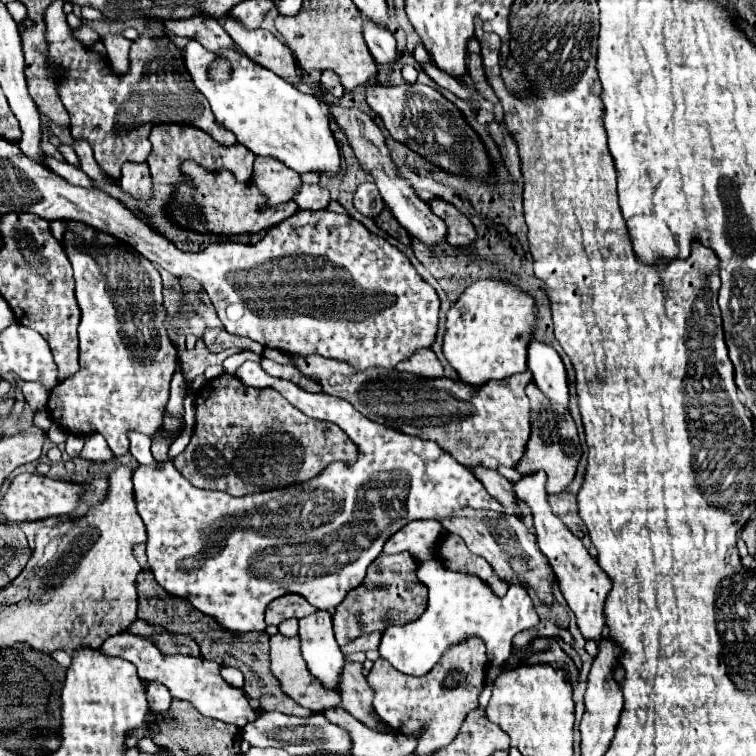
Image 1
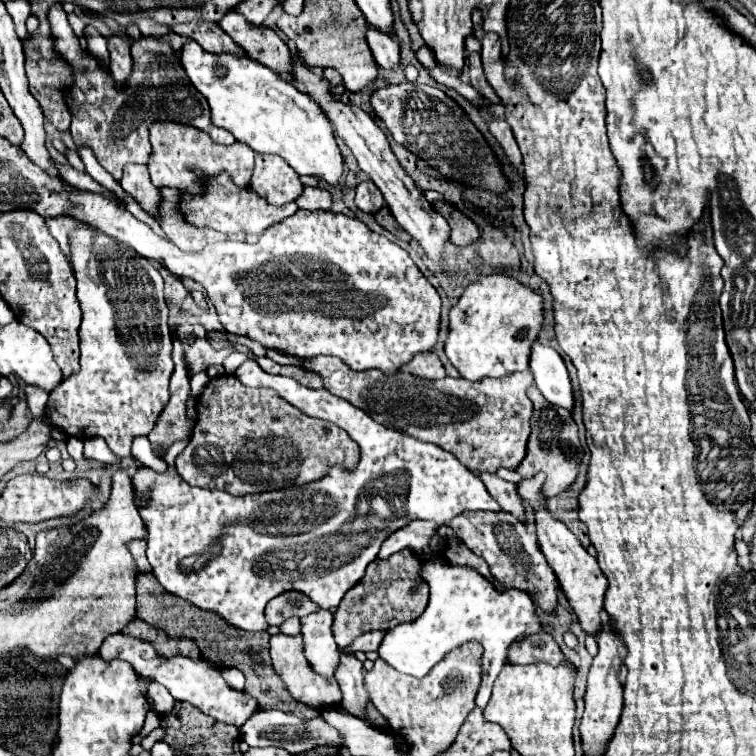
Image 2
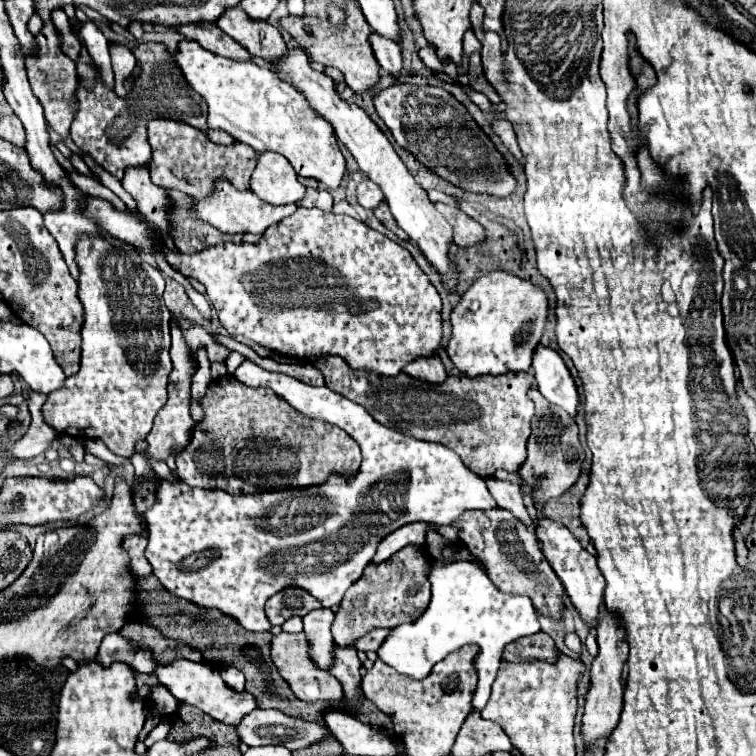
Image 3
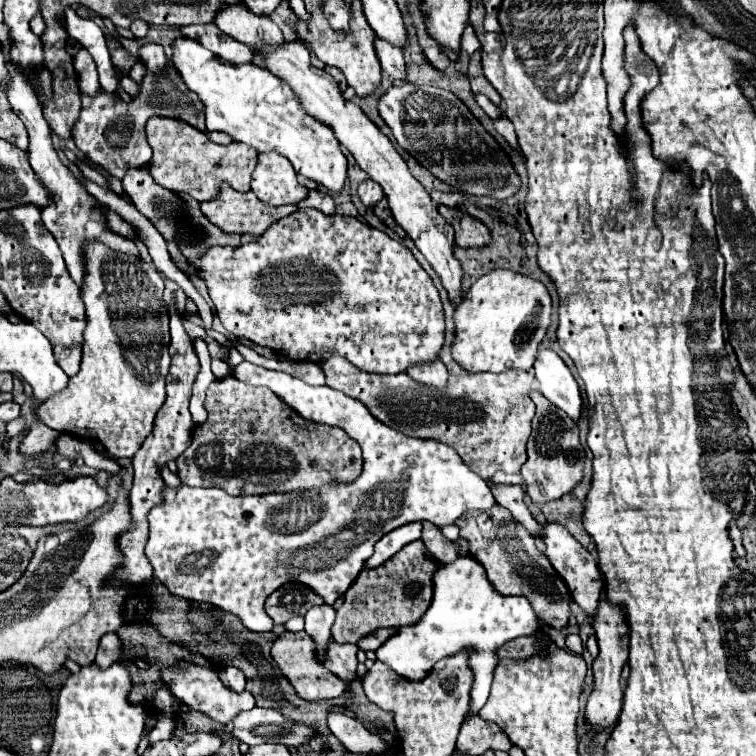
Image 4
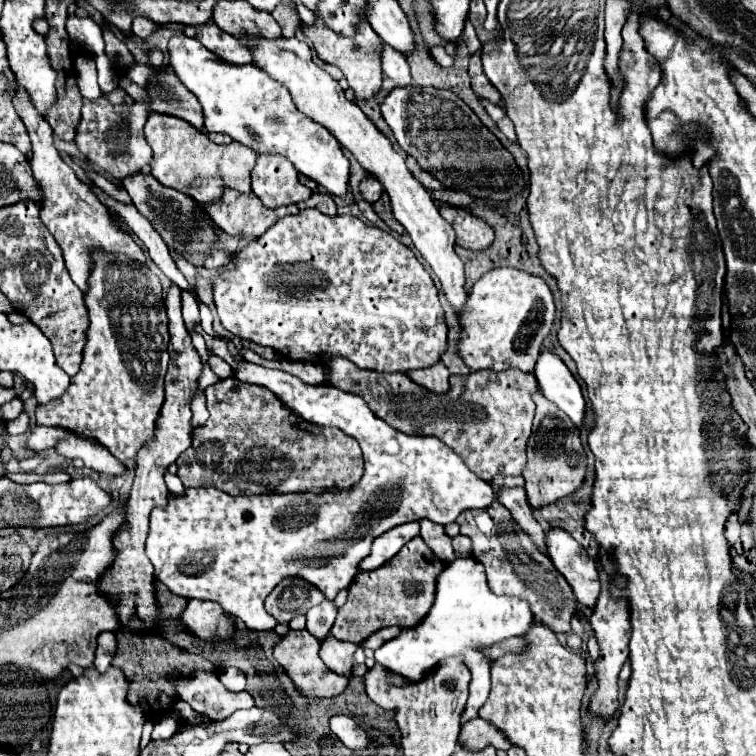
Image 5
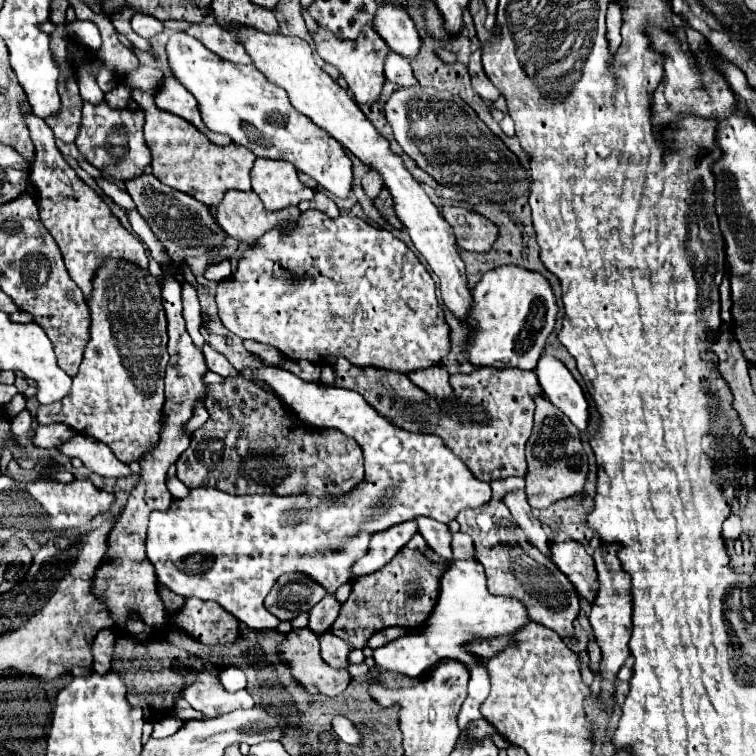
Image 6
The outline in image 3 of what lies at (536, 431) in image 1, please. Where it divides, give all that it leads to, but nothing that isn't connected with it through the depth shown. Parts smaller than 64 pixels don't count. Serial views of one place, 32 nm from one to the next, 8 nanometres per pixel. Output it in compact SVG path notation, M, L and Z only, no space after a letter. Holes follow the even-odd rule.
M536 388L528 390L530 400L536 404L536 414L532 418L532 434L528 438L528 458L520 466L518 474L526 482L536 482L540 476L540 486L536 488L536 502L546 502L550 498L556 498L564 494L580 476L580 466L584 460L584 450L578 440L578 426L568 412L564 412L560 406L550 404L540 396Z

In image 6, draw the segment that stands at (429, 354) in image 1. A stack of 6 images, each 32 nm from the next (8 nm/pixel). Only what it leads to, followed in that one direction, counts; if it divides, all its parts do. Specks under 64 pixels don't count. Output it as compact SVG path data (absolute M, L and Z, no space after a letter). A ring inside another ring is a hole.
M438 364L436 368L424 368L424 370L416 370L416 372L410 372L408 378L418 384L424 392L436 396L436 398L446 398L452 394L452 386L448 384L448 370Z

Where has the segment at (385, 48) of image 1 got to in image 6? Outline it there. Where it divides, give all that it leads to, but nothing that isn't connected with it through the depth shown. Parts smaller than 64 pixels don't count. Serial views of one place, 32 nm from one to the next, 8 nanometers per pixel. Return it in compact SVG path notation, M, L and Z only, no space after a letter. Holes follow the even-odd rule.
M388 52L388 60L384 60L384 76L394 82L396 86L416 86L416 78L412 74L410 62L404 60L404 56L396 56L396 52Z

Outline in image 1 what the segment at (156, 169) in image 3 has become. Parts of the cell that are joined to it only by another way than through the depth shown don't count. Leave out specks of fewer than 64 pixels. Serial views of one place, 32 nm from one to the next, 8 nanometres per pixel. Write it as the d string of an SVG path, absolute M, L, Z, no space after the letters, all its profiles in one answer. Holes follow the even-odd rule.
M158 124L150 132L150 144L152 144L152 152L150 152L150 156L148 156L146 162L150 166L150 174L152 174L152 182L154 184L168 184L168 186L180 184L184 180L184 174L180 172L180 164L184 160L192 160L192 162L196 162L196 164L200 164L204 168L210 168L210 170L226 168L240 182L248 182L250 176L252 176L254 154L248 148L244 148L242 144L222 146L210 134L206 134L204 130L194 128L194 126Z

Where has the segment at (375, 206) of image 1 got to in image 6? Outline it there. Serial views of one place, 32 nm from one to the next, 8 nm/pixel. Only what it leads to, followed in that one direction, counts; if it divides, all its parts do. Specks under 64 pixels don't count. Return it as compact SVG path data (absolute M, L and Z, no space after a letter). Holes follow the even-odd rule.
M368 170L366 176L362 178L362 188L364 188L364 192L366 192L366 196L370 200L376 200L376 196L382 190L382 178L380 178L380 174L374 172L374 170Z

